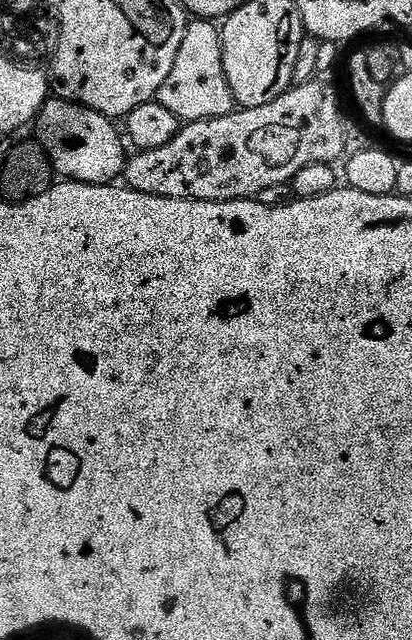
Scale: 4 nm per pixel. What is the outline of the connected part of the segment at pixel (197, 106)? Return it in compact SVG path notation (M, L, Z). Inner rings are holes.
M193 18L186 29L186 37L182 37L182 49L178 49L174 69L170 69L170 77L166 77L158 96L158 102L170 109L181 124L226 117L237 106L222 65L220 32L221 28L213 20Z

